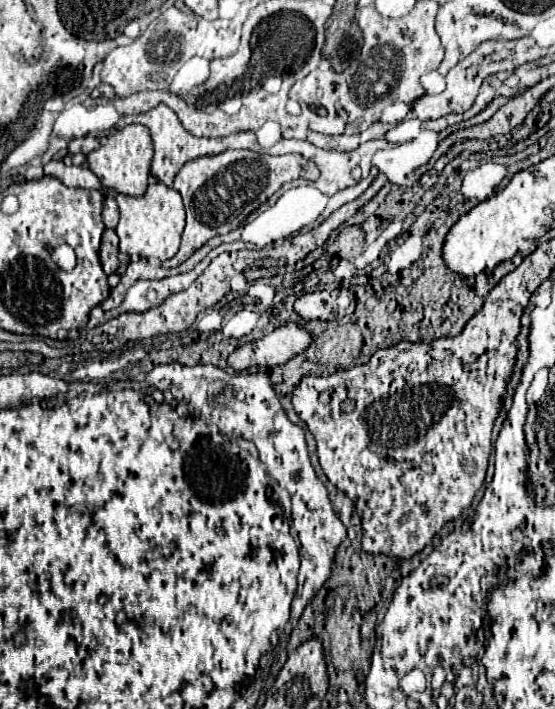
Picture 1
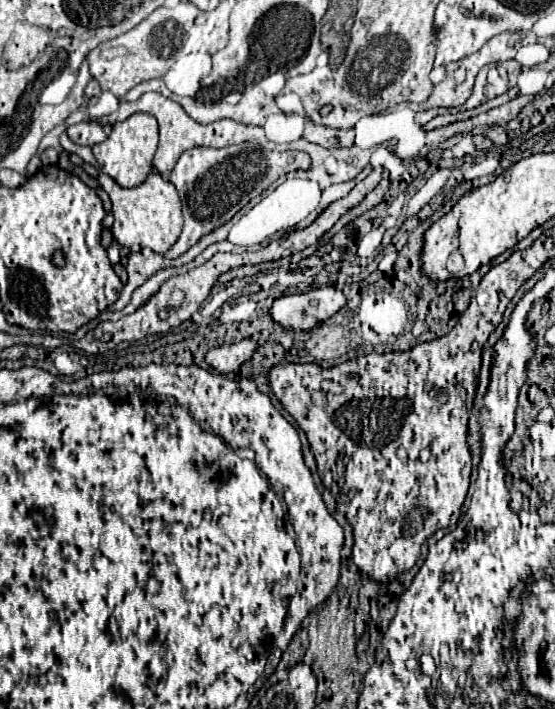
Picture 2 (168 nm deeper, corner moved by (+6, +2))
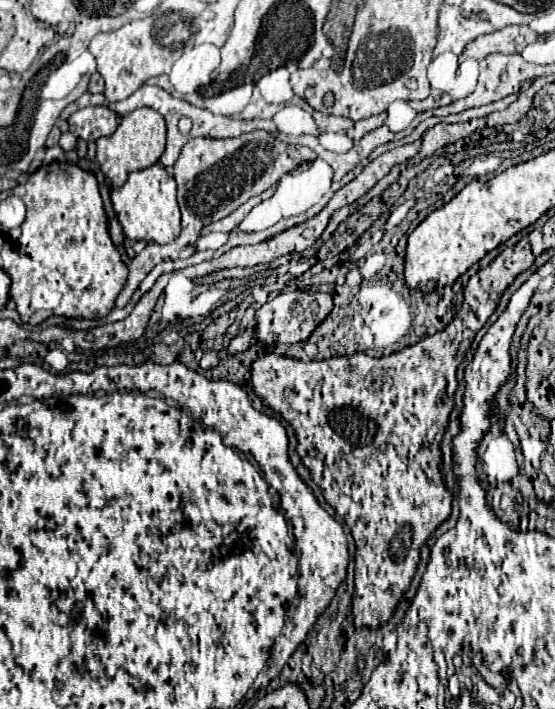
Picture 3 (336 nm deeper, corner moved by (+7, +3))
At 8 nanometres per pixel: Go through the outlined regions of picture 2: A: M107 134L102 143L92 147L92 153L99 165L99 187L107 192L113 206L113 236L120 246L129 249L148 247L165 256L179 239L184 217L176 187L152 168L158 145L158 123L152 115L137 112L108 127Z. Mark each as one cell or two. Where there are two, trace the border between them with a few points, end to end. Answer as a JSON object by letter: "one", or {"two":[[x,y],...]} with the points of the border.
{"A":{"two":[[153,169],[137,186],[131,188],[125,188],[107,174],[100,173]]}}

